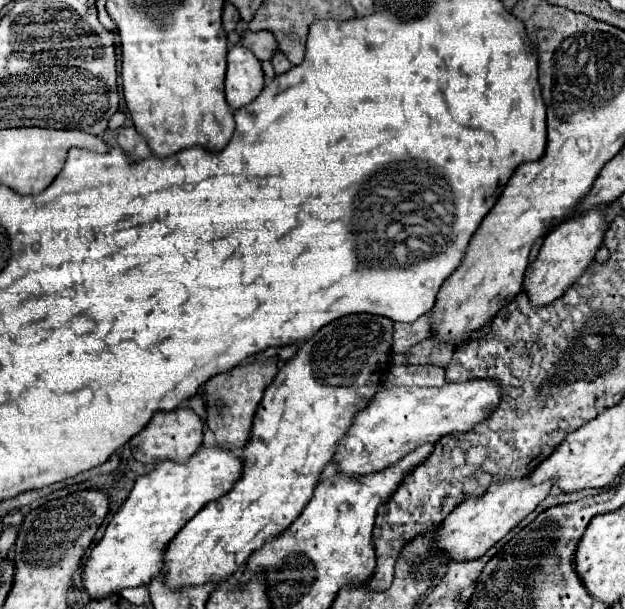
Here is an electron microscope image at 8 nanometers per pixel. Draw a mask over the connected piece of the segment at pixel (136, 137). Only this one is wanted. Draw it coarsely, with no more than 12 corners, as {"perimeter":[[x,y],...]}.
{"perimeter":[[121,128],[117,142],[131,160],[151,156],[135,128]]}

